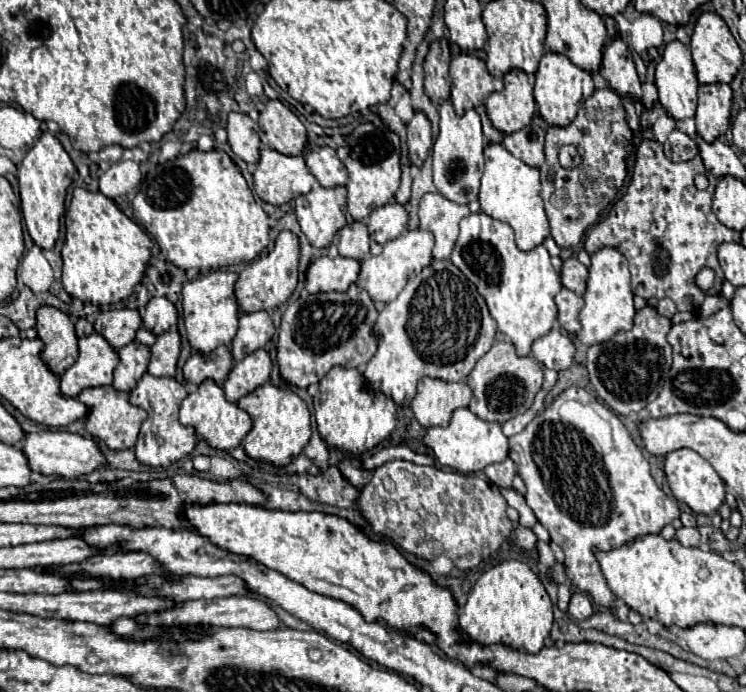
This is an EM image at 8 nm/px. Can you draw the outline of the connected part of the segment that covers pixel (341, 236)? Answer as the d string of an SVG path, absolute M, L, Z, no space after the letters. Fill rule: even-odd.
M351 221L337 233L337 249L343 257L363 259L369 253L369 231L363 221Z

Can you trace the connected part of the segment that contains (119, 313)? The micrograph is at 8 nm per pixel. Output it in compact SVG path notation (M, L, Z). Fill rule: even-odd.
M117 309L103 311L95 319L95 331L103 335L113 349L121 349L135 339L137 329L143 325L143 319L137 309Z

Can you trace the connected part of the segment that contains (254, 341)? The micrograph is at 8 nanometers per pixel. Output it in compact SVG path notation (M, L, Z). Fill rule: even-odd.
M267 311L241 313L239 331L237 331L233 345L231 345L233 357L237 361L247 357L251 351L265 347L273 335L275 335L275 325L273 325L273 319Z

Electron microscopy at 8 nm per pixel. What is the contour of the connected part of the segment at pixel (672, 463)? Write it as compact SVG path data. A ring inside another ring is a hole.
M677 449L667 453L665 457L665 475L675 499L685 501L695 513L713 515L721 503L725 501L725 487L723 479L715 473L715 469L693 449Z

